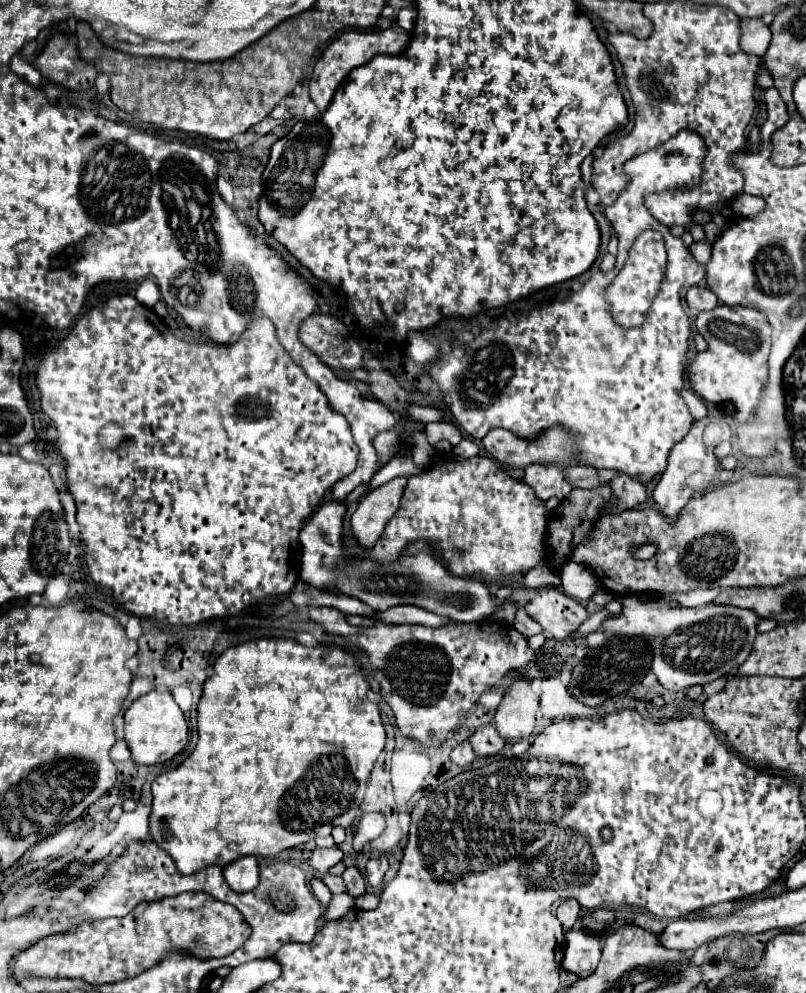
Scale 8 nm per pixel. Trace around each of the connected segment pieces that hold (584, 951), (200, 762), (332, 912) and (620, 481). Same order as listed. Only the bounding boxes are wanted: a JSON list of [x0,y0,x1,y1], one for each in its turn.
[[563,929,601,977],[149,639,385,875],[323,893,355,921],[609,471,649,515]]

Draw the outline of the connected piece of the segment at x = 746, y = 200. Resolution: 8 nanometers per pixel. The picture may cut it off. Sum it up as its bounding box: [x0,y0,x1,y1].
[731,193,765,217]

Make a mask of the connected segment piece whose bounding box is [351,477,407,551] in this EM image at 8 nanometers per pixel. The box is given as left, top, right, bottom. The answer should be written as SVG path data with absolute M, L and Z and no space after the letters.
M407 477L393 479L365 495L351 517L351 533L361 549L371 549L383 535L385 525L395 515Z

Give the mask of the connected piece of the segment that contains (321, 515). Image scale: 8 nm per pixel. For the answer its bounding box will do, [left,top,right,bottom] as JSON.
[299,501,497,623]

